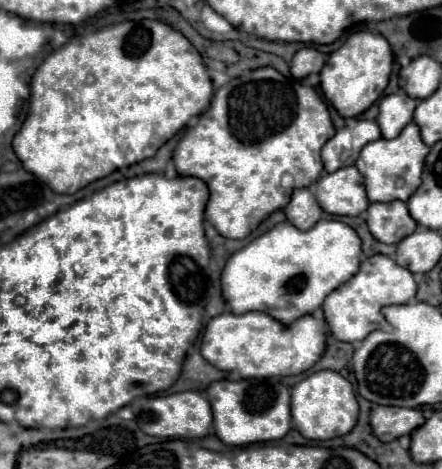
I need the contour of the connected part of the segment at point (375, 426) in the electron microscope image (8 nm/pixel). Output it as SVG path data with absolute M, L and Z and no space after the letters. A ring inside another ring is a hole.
M374 407L370 413L370 425L380 441L394 441L402 435L410 435L424 417L418 409L394 409L394 407Z

